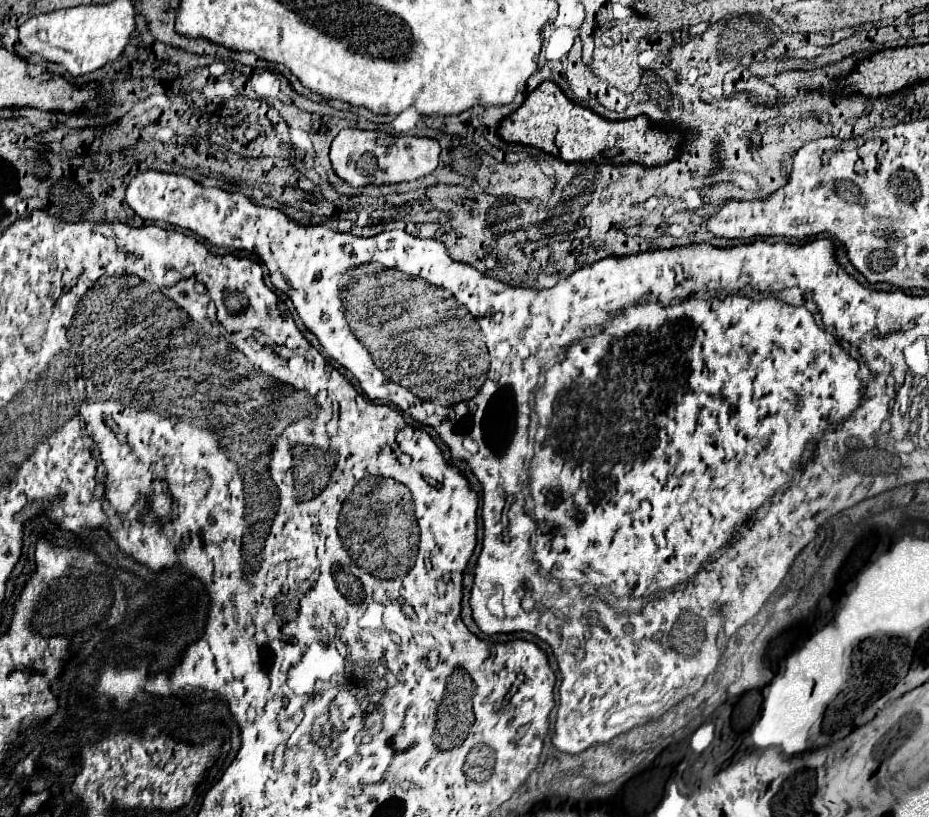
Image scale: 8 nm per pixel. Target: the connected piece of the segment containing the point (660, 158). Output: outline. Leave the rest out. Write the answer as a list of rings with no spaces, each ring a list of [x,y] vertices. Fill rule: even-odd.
[[[544,81],[540,83],[526,99],[524,103],[510,113],[508,117],[504,117],[498,125],[496,131],[506,143],[520,143],[520,145],[528,145],[528,147],[536,147],[552,157],[560,157],[564,161],[590,161],[594,159],[596,163],[642,163],[642,165],[664,165],[670,157],[674,157],[678,141],[682,141],[682,133],[678,129],[660,129],[660,127],[652,127],[648,117],[636,117],[630,121],[608,121],[600,115],[596,115],[592,109],[582,107],[572,103],[562,89],[554,83],[554,81]]]

